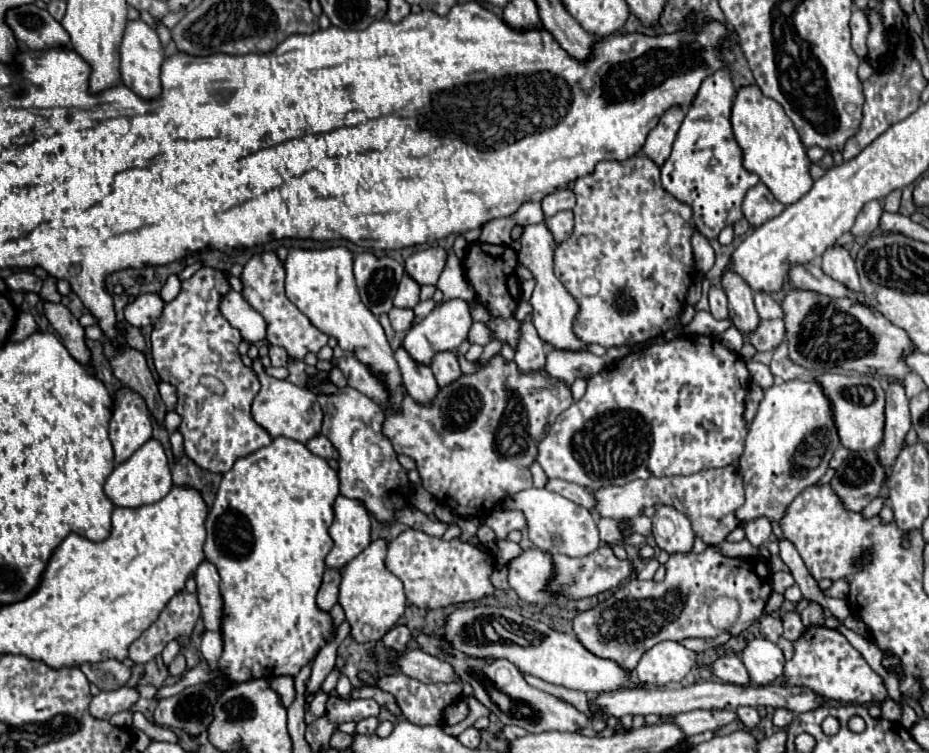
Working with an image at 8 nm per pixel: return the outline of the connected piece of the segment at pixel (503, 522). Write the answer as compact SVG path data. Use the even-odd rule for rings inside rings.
M493 511L483 523L495 531L495 539L507 539L513 529L525 527L525 515L521 511Z

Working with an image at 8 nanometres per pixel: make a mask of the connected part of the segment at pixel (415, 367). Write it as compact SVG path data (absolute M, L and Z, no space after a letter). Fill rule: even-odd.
M399 347L395 351L395 361L401 369L401 377L407 393L419 403L429 403L439 391L439 385L431 373L431 367L413 361L405 351L405 347Z

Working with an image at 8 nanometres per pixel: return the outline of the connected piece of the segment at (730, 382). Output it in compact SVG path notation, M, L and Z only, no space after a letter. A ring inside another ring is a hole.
M695 335L695 337L677 337L667 343L653 343L645 349L639 349L635 353L629 353L615 361L619 365L609 365L601 373L593 375L587 379L587 391L585 395L575 401L567 411L563 411L555 423L549 427L547 437L539 443L539 455L537 463L543 467L547 477L557 477L565 481L573 481L581 487L587 487L591 491L597 491L605 485L627 485L633 479L649 479L649 477L669 477L669 475L693 475L703 469L713 469L713 467L727 467L733 461L737 461L743 453L743 443L747 437L747 423L743 419L745 413L745 395L749 389L749 373L745 367L745 361L729 351L717 337L705 337L705 335Z

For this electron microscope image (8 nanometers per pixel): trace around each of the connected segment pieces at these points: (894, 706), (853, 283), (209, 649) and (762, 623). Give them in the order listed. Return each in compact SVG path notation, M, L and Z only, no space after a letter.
M885 699L881 703L881 717L887 721L901 721L901 705L893 699Z
M829 247L823 253L821 267L829 277L833 277L835 281L841 281L847 289L861 289L859 287L859 275L857 275L857 269L855 269L855 261L851 259L847 249Z
M205 631L203 641L201 641L201 653L207 659L207 663L211 667L217 665L221 653L223 653L223 645L221 645L221 633L219 631Z
M763 615L763 617L759 619L759 631L761 631L761 635L763 635L765 639L769 639L769 641L775 643L775 641L781 637L781 633L783 633L781 619L771 617L771 615Z

